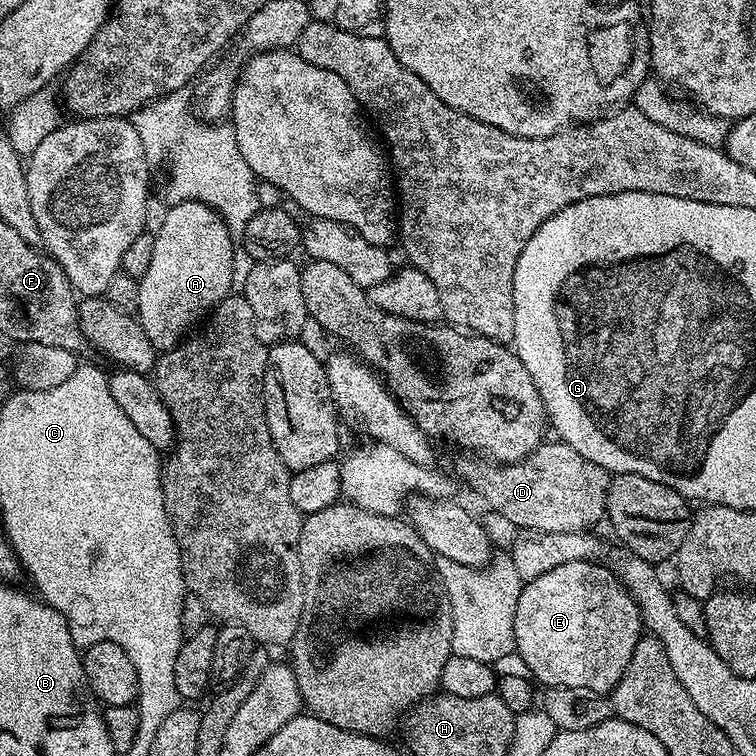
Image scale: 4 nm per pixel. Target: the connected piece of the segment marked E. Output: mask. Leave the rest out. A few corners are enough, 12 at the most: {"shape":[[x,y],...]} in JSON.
{"shape":[[611,567],[521,587],[514,652],[533,681],[608,694],[642,635]]}

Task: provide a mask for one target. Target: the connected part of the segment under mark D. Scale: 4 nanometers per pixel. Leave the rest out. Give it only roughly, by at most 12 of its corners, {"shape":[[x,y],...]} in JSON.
{"shape":[[568,444],[455,475],[519,530],[587,532],[610,474]]}

